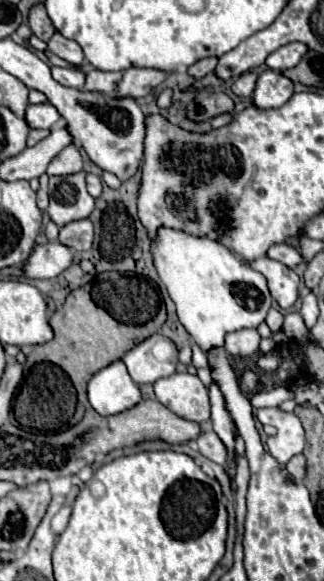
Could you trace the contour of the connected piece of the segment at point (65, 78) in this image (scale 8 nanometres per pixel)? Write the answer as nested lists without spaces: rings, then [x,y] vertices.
[[[51,66],[51,74],[53,78],[63,84],[63,86],[69,86],[69,88],[83,88],[83,82],[85,82],[85,74],[77,68],[57,68],[57,66]]]

